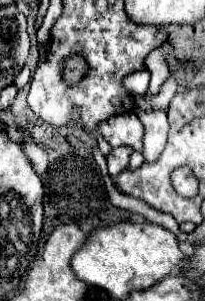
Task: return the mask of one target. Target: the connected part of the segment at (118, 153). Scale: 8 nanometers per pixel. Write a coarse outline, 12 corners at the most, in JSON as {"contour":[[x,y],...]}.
{"contour":[[113,148],[107,156],[109,174],[115,178],[129,166],[133,148]]}

